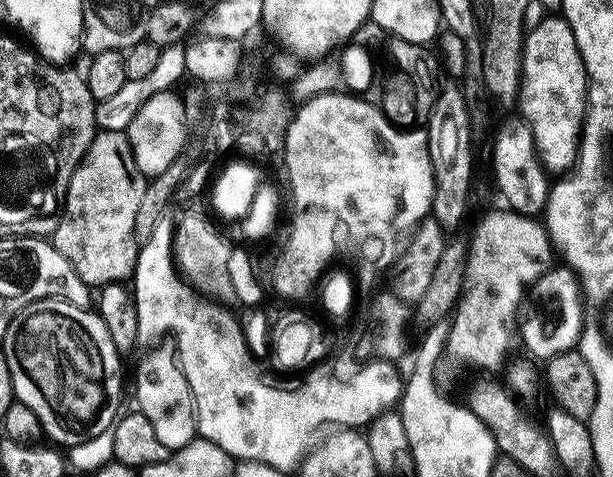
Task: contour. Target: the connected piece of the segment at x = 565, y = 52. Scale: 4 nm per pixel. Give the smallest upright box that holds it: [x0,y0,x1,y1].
[520,16,587,172]

